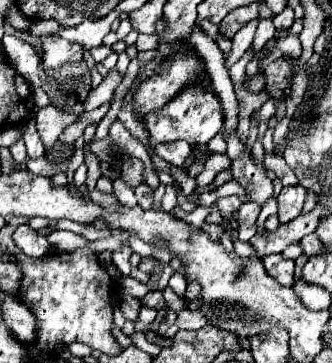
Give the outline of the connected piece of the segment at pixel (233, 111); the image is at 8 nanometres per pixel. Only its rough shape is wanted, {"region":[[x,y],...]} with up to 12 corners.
{"region":[[199,26],[189,44],[203,58],[221,98],[225,139],[237,128],[239,104],[225,56]]}

